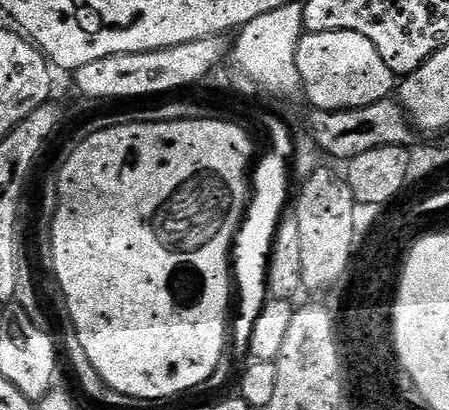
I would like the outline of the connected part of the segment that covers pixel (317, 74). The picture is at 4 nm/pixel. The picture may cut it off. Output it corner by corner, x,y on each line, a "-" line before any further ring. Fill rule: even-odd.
305,33
298,45
298,73
303,94
308,94
311,106
321,111
345,111
374,105
389,98
394,91
392,70
362,33

